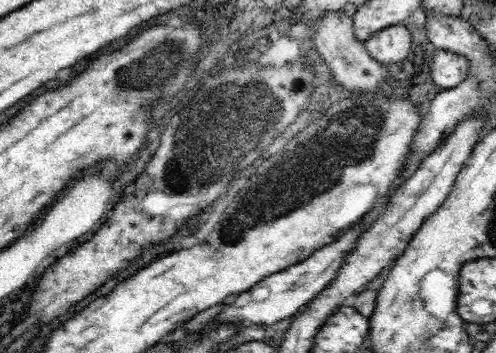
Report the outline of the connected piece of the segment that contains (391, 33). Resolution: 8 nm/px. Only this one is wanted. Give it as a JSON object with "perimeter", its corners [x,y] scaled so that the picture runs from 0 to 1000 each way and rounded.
{"perimeter":[[[810,62],[756,91],[734,125],[752,167],[780,184],[821,164],[831,130],[831,105],[823,76]]]}

